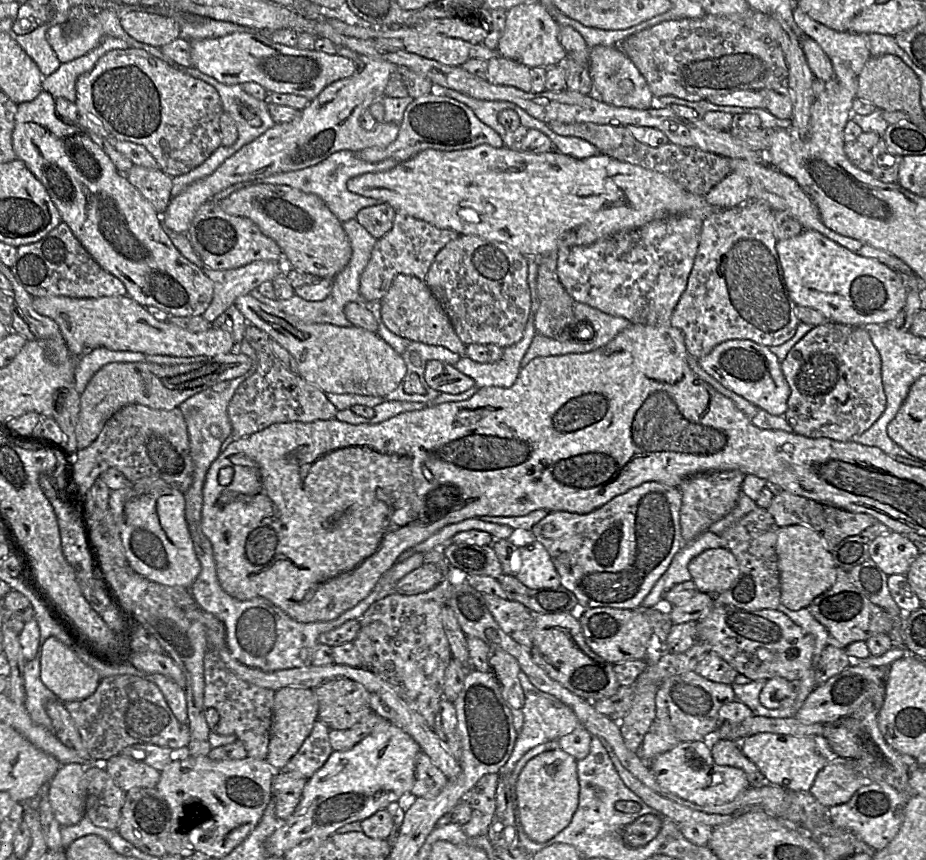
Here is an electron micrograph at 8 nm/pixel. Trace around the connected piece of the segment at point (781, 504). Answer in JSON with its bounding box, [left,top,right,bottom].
[767,491,877,550]

